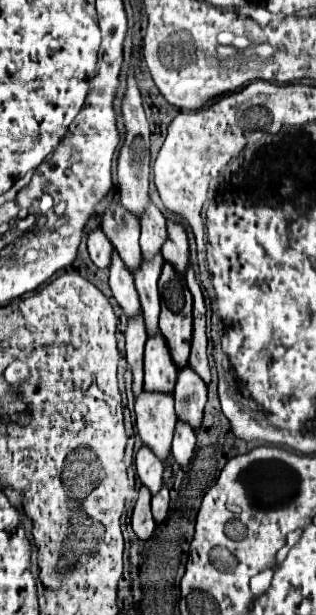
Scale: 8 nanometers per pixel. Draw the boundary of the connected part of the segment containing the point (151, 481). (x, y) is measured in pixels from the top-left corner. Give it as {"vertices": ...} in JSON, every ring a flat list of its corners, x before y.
{"vertices":[[141,447,137,451,135,465,141,483,151,491,151,495,157,495,157,489,163,487,163,463,155,457,149,447]]}

